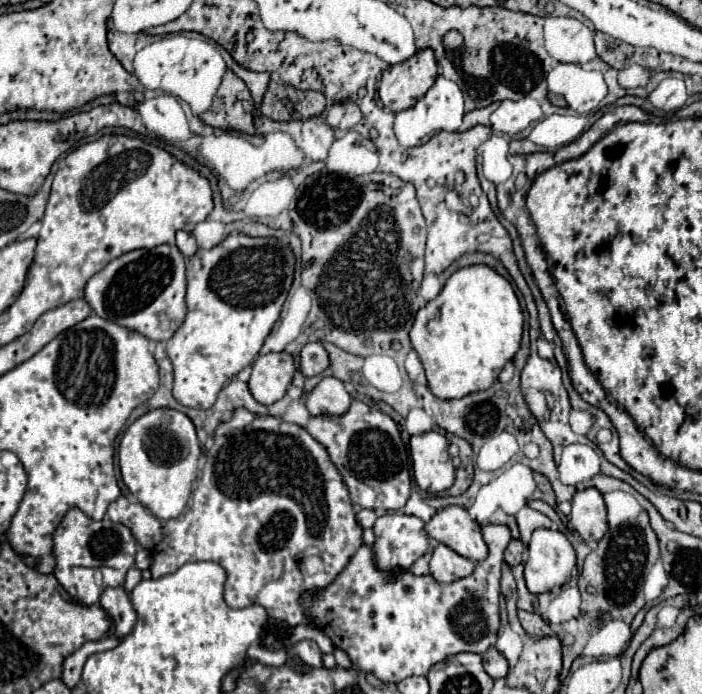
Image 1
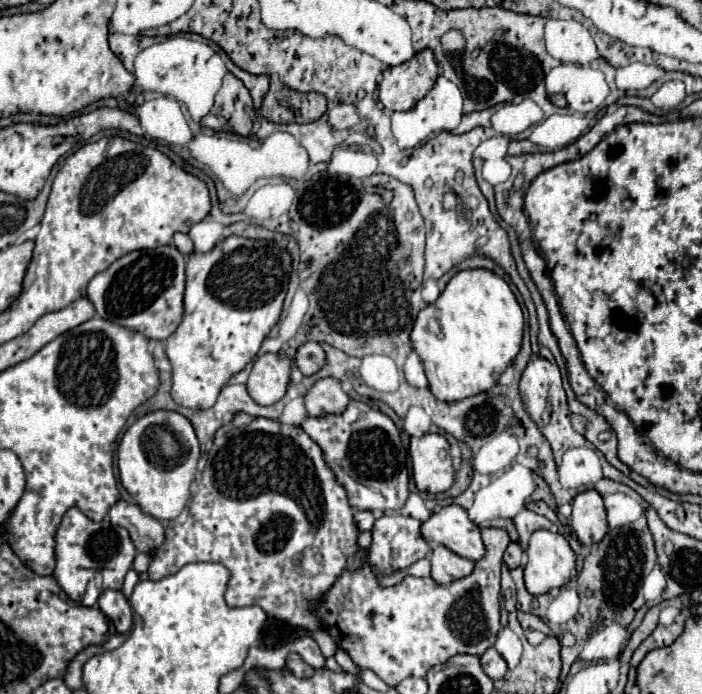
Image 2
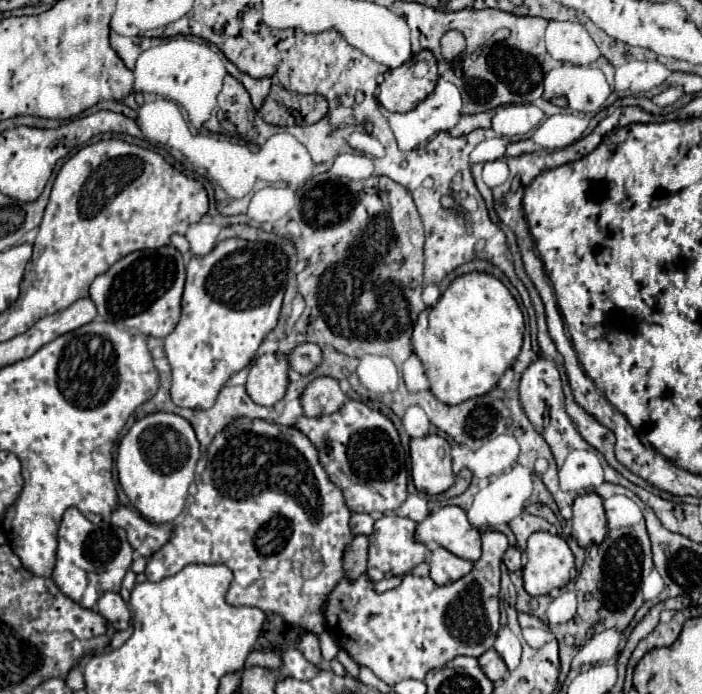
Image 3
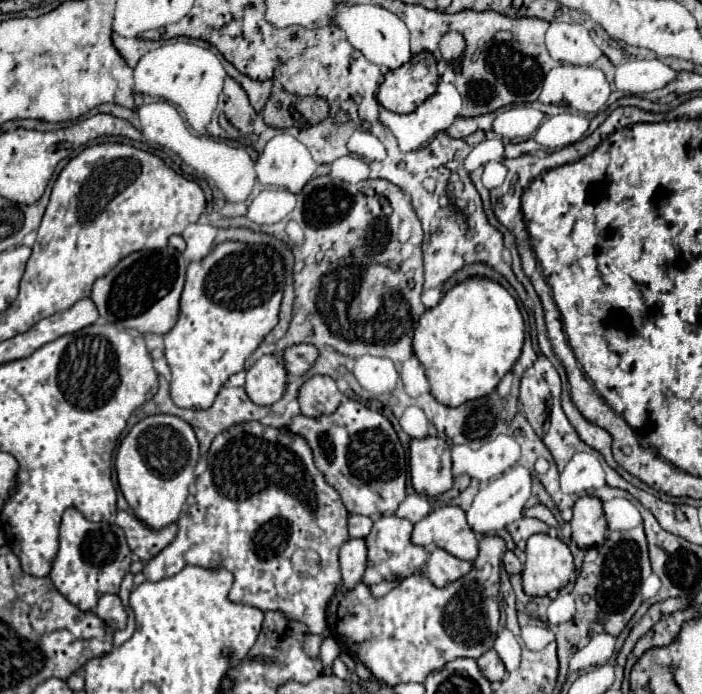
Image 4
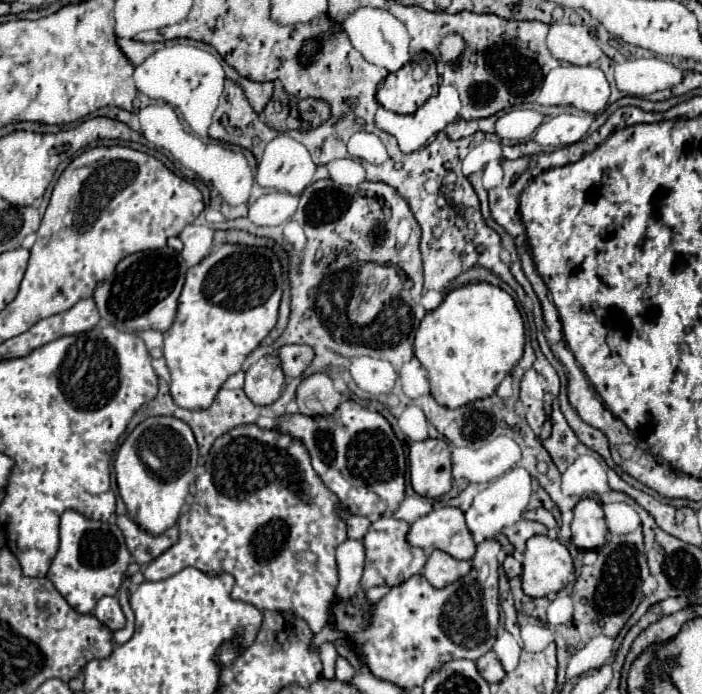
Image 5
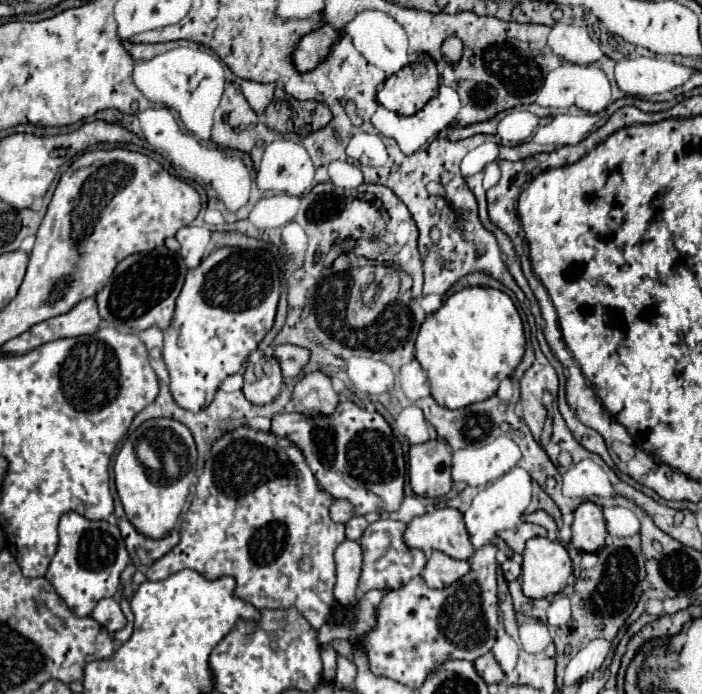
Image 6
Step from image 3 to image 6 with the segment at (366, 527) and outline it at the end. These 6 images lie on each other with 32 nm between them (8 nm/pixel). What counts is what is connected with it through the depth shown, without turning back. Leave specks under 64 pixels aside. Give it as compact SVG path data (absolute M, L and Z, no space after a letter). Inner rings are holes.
M354 516L350 522L346 522L346 538L348 540L360 540L366 526L368 526L368 522L364 516Z

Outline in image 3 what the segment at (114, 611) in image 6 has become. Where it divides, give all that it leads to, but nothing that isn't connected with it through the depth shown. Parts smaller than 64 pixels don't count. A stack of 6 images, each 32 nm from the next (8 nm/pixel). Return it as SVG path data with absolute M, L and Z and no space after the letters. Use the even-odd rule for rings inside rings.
M104 592L104 596L100 596L98 614L104 616L114 626L114 630L126 630L128 628L130 610L124 604L124 600L120 598L120 594L116 594L116 592Z

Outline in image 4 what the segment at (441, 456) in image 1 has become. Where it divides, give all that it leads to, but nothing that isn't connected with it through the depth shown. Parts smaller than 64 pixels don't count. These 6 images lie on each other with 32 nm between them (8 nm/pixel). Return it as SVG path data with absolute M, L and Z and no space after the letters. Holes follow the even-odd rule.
M424 438L410 442L410 476L418 494L440 496L452 488L450 446L444 438Z

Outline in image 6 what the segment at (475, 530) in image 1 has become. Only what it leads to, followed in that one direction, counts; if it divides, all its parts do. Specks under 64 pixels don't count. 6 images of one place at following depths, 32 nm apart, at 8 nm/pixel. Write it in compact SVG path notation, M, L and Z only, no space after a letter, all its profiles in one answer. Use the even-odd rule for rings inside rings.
M436 508L434 512L412 518L406 524L402 540L408 548L422 552L440 550L456 560L468 560L472 556L472 544L462 514L454 508Z

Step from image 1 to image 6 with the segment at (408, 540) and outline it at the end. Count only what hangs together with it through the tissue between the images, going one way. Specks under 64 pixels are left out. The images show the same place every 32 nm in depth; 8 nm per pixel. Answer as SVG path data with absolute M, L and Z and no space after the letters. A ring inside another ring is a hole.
M380 518L368 524L368 528L360 538L362 546L362 574L358 580L360 594L366 594L368 590L396 590L414 576L422 574L426 556L422 550L412 550L402 542L404 528L406 528L404 522L396 522L390 518Z

